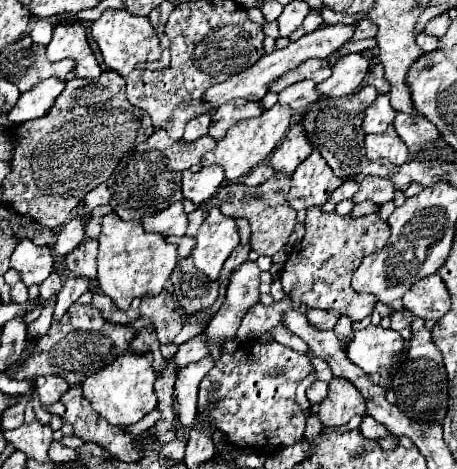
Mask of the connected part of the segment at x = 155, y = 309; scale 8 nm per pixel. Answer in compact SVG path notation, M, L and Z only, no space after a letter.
M162 291L152 299L142 299L142 305L140 305L140 317L152 319L152 325L158 333L158 341L166 345L172 343L182 329L180 315L172 311L172 299L174 299L172 295Z

